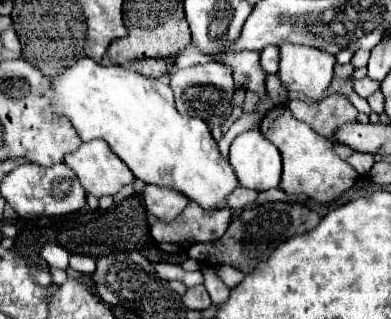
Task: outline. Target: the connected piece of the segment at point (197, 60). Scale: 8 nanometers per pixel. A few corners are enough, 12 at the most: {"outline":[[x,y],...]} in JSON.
{"outline":[[194,44],[174,54],[174,70],[214,60]]}

